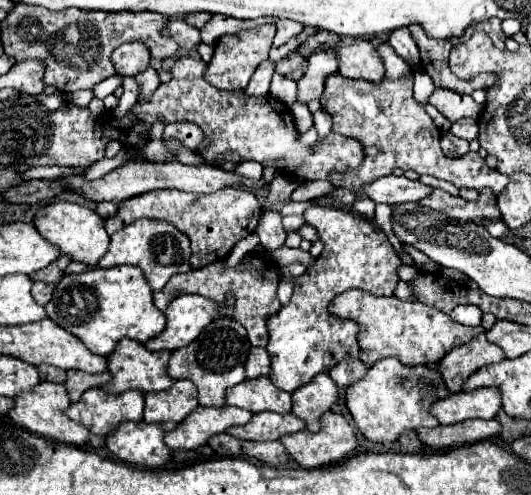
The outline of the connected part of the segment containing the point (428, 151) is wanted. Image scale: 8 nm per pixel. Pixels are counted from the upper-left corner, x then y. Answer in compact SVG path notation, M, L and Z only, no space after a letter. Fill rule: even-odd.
M388 42L376 48L386 72L382 82L368 82L368 80L348 80L340 74L332 74L326 82L324 94L320 96L322 108L332 116L334 126L332 130L360 140L364 148L364 162L356 172L348 172L346 176L332 176L332 184L348 188L356 192L357 199L353 205L364 216L375 216L375 203L360 194L360 190L372 180L378 180L380 176L392 174L394 168L402 170L414 170L418 174L428 174L446 182L452 182L456 188L474 188L484 190L490 188L496 196L508 186L508 176L490 170L484 158L480 158L478 152L468 152L460 158L448 158L440 150L440 128L434 124L434 120L426 114L426 110L414 102L412 98L412 82L414 82L414 70L408 66L404 58L400 58L394 48Z

